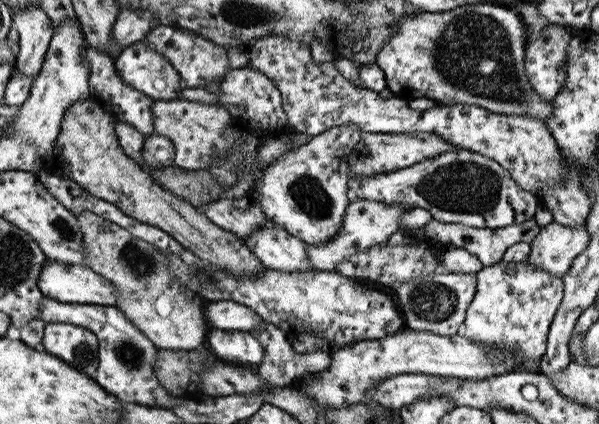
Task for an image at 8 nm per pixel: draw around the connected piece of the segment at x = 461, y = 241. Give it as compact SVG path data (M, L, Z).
M534 215L530 219L523 221L522 223L516 225L510 225L506 227L498 227L498 228L490 228L486 227L484 229L474 228L462 223L442 223L437 219L433 219L430 223L424 225L424 227L416 228L413 230L412 228L408 229L405 232L404 229L393 233L388 239L388 245L404 245L405 243L413 243L413 241L417 240L426 240L432 239L435 243L444 243L451 244L452 246L456 246L468 251L472 255L476 255L479 257L479 260L486 266L491 266L492 264L496 264L502 259L504 259L504 252L508 247L514 245L515 243L530 243L532 239L534 239L540 232L542 227L536 224L536 220L534 220Z

